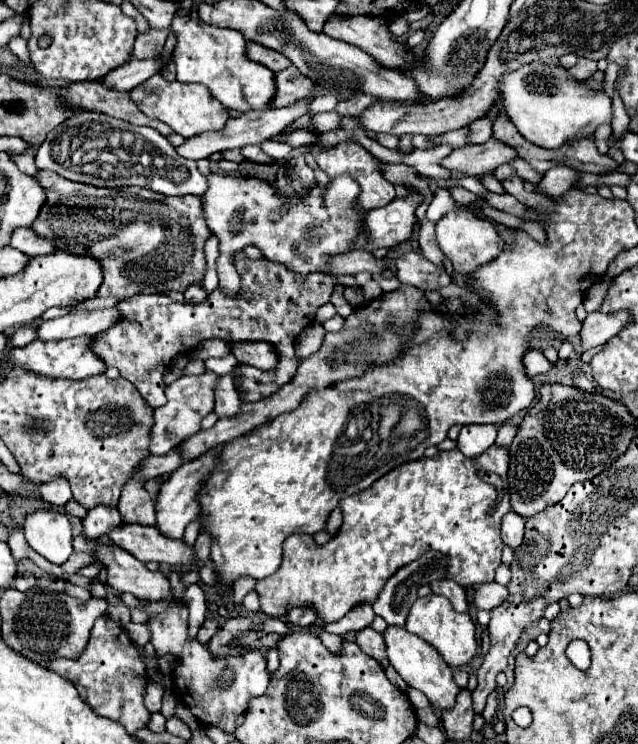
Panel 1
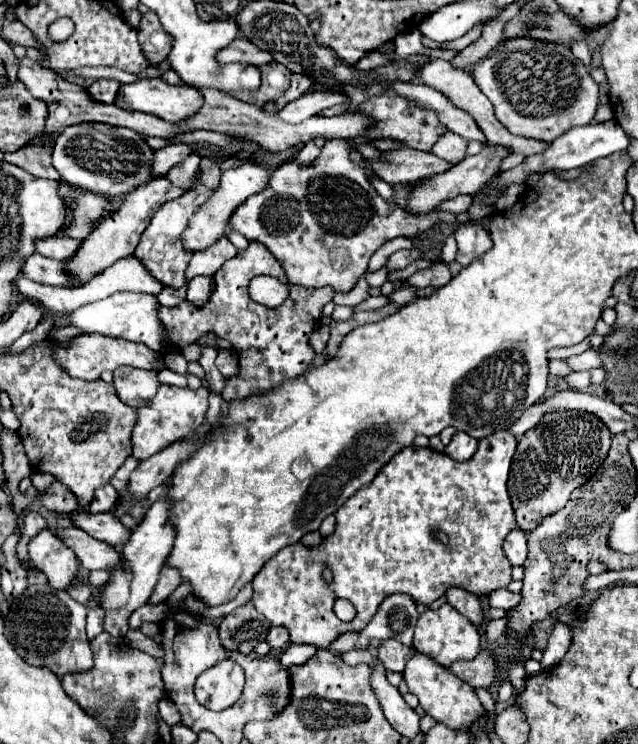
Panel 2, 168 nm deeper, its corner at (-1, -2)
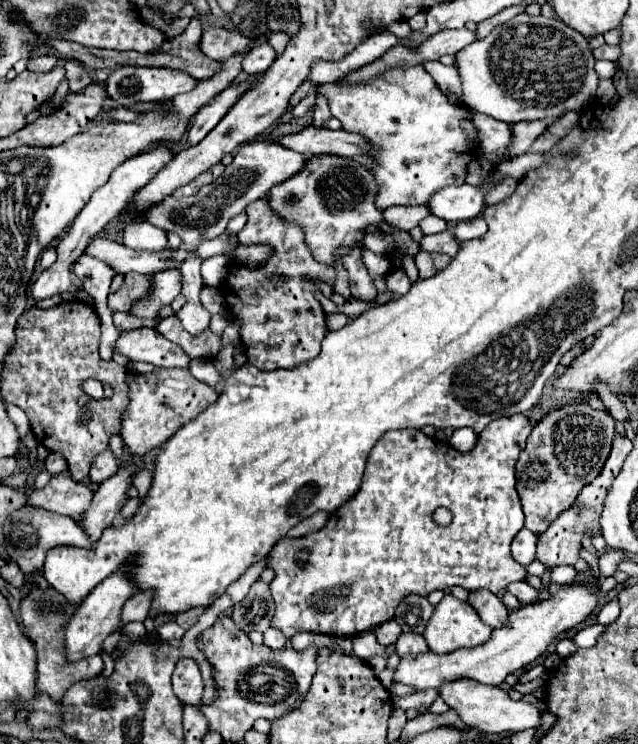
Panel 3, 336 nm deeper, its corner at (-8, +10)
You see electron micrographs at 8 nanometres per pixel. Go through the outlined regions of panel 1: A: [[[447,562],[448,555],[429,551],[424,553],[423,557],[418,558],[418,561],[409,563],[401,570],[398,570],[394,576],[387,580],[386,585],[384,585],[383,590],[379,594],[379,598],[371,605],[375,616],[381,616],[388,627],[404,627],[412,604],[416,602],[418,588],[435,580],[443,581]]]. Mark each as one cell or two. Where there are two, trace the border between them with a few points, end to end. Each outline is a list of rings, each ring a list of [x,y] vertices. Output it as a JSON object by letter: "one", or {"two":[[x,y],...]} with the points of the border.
{"A":"one"}

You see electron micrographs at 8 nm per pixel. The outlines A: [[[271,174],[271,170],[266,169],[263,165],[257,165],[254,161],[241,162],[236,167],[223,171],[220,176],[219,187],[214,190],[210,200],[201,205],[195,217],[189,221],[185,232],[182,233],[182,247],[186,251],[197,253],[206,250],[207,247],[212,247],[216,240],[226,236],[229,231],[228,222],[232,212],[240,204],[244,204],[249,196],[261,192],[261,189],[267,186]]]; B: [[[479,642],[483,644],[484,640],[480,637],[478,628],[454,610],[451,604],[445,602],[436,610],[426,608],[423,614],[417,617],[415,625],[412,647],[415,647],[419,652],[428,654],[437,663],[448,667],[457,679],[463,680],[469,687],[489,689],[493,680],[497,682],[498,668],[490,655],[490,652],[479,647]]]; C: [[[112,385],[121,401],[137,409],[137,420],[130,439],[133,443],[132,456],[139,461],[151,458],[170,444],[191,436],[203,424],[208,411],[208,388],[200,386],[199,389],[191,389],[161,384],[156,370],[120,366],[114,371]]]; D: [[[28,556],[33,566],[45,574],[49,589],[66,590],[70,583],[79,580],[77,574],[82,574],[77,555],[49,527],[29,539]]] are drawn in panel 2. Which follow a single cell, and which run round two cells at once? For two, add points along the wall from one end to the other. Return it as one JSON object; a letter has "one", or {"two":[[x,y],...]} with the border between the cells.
{"A":"one","B":{"two":[[484,649],[472,659],[454,661],[447,666]]},"C":{"two":[[161,384],[157,388],[155,395],[137,409]]},"D":"one"}

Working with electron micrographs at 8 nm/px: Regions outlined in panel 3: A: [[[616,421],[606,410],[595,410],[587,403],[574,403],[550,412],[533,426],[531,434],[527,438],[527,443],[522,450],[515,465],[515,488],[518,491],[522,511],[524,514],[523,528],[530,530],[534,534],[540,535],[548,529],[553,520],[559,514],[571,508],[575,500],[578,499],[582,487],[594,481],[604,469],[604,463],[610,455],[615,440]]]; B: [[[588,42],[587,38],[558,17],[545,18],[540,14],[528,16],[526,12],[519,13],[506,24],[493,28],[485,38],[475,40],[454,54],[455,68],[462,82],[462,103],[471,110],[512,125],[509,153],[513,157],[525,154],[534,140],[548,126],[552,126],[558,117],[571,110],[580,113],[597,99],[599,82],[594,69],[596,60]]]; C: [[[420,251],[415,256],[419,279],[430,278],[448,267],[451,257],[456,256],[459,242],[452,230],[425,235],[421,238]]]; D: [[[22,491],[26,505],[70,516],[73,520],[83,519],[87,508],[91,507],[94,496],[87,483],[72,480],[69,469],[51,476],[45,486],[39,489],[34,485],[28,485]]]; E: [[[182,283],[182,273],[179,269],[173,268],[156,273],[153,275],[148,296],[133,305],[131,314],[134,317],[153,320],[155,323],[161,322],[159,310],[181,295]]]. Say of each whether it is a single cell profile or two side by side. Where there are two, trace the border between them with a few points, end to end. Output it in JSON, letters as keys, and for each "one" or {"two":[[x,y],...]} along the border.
{"A":"one","B":{"two":[[557,117],[524,119],[511,124]]},"C":{"two":[[420,249],[429,252],[447,253],[451,256]]},"D":"one","E":"one"}

